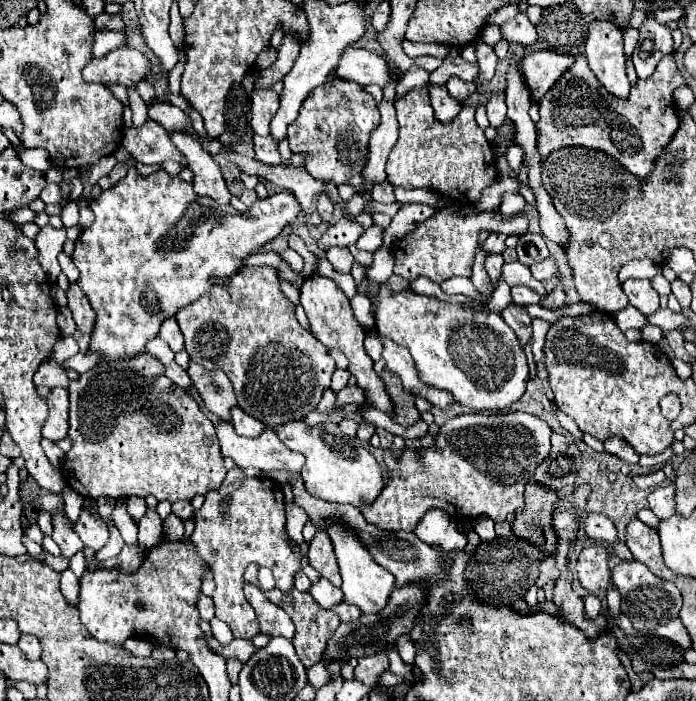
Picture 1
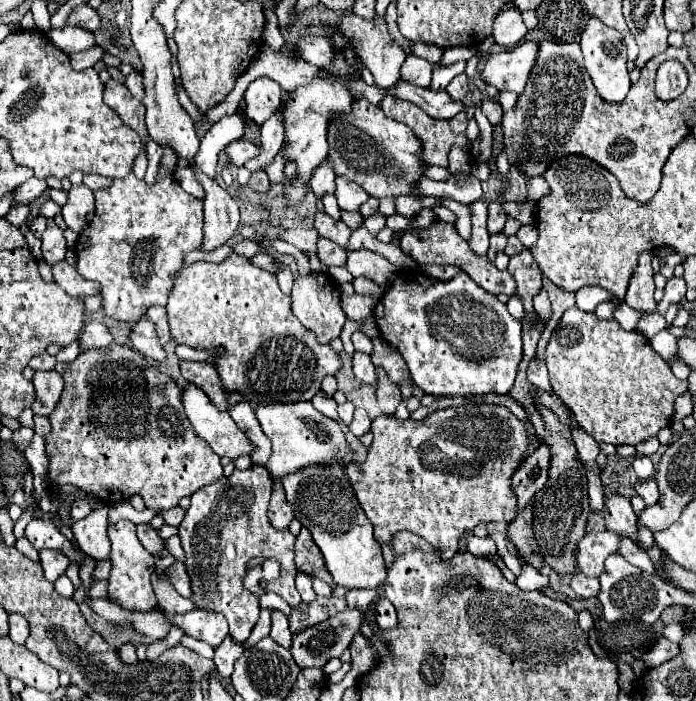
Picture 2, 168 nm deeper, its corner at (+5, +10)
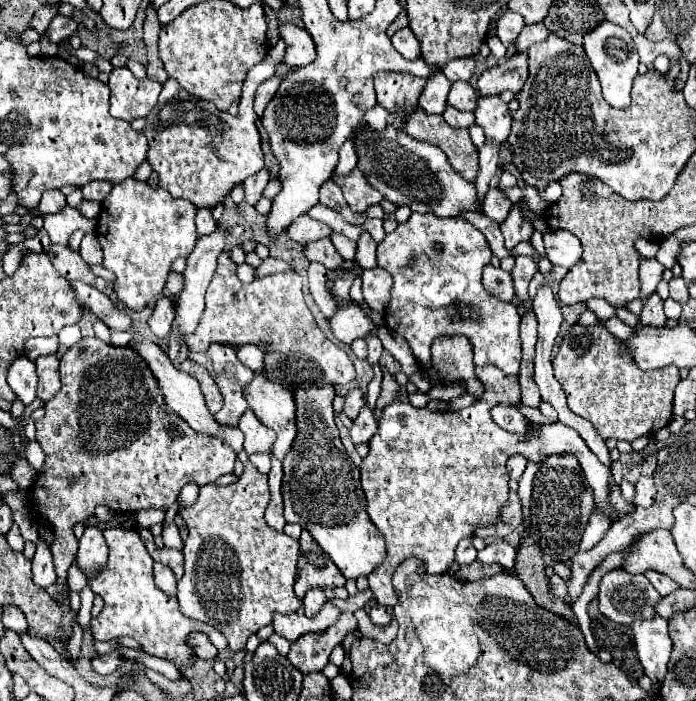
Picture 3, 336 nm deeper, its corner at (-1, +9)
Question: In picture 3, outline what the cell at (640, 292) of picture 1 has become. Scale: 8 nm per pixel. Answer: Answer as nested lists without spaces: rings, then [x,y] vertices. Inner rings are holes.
[[[651,294],[645,300],[643,312],[641,312],[641,322],[647,326],[663,326],[667,322],[667,316],[663,312],[663,300],[657,294]]]

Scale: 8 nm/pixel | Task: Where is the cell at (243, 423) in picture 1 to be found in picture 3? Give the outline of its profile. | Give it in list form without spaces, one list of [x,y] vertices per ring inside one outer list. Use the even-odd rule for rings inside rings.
[[[247,410],[243,418],[239,420],[239,428],[245,434],[245,452],[255,454],[255,452],[271,452],[271,446],[275,442],[275,432],[267,428],[259,418]]]

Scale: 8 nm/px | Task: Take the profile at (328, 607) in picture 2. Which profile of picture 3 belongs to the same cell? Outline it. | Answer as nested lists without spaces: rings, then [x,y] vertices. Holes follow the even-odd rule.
[[[363,590],[363,592],[357,592],[357,596],[351,596],[347,600],[339,600],[339,598],[333,598],[333,604],[341,610],[341,612],[355,612],[355,610],[361,610],[365,608],[365,604],[369,600],[373,600],[373,592],[371,590]]]

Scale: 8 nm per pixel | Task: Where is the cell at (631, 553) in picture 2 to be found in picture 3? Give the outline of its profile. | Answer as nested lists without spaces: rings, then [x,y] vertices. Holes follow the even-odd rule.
[[[647,570],[647,574],[645,574],[645,576],[647,576],[647,578],[649,578],[649,582],[659,590],[659,594],[661,594],[661,596],[669,596],[671,592],[679,590],[679,586],[677,586],[669,576],[665,576],[665,574],[661,574],[661,572]]]

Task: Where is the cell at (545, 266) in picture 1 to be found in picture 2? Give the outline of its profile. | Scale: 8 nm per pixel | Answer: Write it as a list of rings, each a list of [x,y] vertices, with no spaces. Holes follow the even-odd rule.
[[[523,249],[521,253],[513,255],[511,261],[509,261],[509,269],[507,269],[515,281],[517,281],[517,295],[521,295],[521,299],[525,301],[525,313],[527,313],[527,319],[531,323],[535,323],[535,311],[533,311],[533,295],[539,293],[541,289],[541,269],[539,265],[535,263],[533,255],[529,249]]]

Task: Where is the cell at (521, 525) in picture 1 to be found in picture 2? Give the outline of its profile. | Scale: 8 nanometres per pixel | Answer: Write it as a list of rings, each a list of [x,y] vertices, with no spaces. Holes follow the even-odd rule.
[[[533,501],[515,515],[515,519],[507,527],[507,535],[525,563],[533,565],[535,569],[543,567],[543,557],[539,553],[539,545],[533,533]]]

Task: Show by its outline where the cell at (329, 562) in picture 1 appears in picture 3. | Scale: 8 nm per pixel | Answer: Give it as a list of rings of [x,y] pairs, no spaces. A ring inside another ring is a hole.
[[[307,530],[301,532],[299,538],[299,560],[297,560],[297,580],[295,580],[295,596],[303,598],[311,588],[335,588],[345,586],[345,578],[339,568],[327,558],[327,554],[319,548],[319,544],[311,538]]]

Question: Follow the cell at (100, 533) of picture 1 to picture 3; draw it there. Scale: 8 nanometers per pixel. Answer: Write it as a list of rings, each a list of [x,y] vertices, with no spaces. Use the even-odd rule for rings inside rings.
[[[87,526],[81,540],[79,540],[79,552],[77,552],[77,566],[81,572],[91,578],[97,572],[101,572],[107,564],[109,548],[105,544],[105,538],[97,526]]]

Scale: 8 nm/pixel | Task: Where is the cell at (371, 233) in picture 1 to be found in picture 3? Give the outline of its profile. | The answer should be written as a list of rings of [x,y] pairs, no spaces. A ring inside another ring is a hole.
[[[331,234],[331,242],[333,246],[337,248],[337,252],[345,258],[345,260],[353,260],[355,258],[355,250],[357,250],[357,244],[349,238],[345,238],[343,234]]]

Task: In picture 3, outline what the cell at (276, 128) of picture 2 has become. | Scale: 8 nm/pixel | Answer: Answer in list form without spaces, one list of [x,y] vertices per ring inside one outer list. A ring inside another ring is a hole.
[[[263,168],[259,174],[247,178],[247,182],[243,182],[243,188],[245,188],[245,202],[249,206],[255,206],[255,202],[261,198],[265,186],[269,182],[269,172]]]

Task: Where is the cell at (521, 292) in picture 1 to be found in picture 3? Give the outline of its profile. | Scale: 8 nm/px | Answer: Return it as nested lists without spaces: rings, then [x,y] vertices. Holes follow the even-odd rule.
[[[491,264],[483,270],[483,286],[491,296],[495,296],[497,300],[503,300],[503,302],[513,300],[513,296],[515,296],[511,274],[501,268],[495,268]]]

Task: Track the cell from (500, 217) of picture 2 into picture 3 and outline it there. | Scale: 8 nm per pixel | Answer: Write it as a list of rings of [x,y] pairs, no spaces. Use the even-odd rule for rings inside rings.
[[[489,188],[485,202],[483,202],[483,210],[485,210],[483,214],[495,222],[501,222],[503,218],[507,218],[505,214],[511,210],[511,206],[513,202],[499,188]]]

